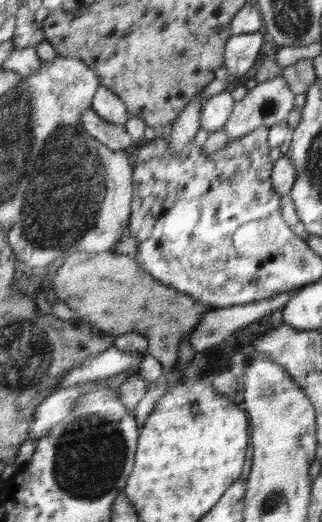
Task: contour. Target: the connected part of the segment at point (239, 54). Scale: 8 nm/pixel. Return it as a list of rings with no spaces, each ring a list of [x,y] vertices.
[[[262,31],[230,36],[224,44],[223,66],[228,73],[238,78],[244,76],[258,59],[264,41],[265,33]]]

